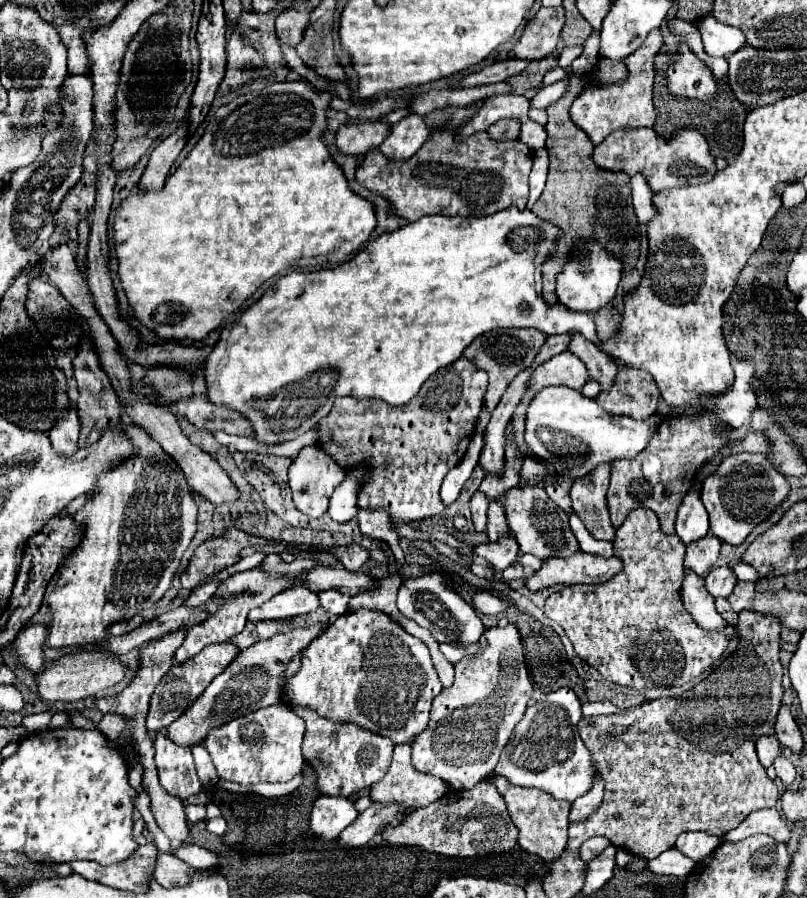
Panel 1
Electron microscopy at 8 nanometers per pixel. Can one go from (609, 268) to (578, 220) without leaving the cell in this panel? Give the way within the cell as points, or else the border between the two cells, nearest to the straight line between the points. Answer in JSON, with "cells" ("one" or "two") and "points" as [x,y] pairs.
{"cells":"two","points":[[563,269],[570,262],[573,252],[579,250],[581,244],[595,241],[599,242],[608,253],[613,254],[617,260],[621,261],[622,272]]}

